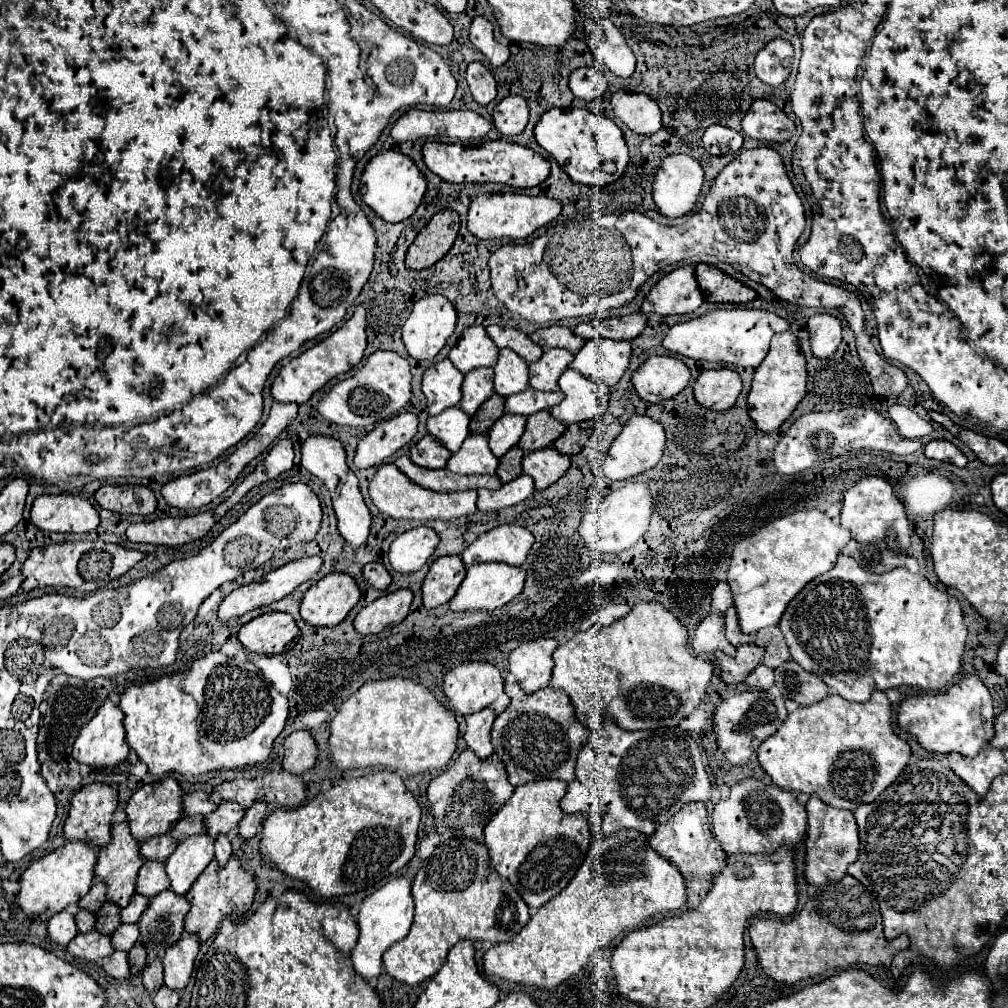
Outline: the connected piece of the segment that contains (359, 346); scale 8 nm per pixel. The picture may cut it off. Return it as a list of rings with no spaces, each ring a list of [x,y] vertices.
[[[357,306],[353,316],[337,328],[331,336],[315,344],[313,348],[305,350],[301,356],[291,360],[279,376],[273,380],[271,386],[271,396],[275,402],[295,402],[295,404],[305,404],[313,392],[321,390],[323,384],[327,384],[331,378],[349,372],[353,366],[357,366],[363,358],[363,350],[367,346],[367,334],[365,334],[365,308]]]

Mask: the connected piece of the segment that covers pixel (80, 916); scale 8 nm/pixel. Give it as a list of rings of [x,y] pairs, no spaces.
[[[79,910],[79,912],[77,912],[77,916],[75,916],[75,922],[77,922],[77,930],[79,930],[81,934],[85,934],[85,932],[93,930],[95,916],[93,916],[93,914],[89,914],[89,912],[85,912],[85,910]]]

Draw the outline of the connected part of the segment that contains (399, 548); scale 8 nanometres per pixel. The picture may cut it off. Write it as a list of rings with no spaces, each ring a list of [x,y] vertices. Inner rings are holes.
[[[427,526],[411,528],[399,534],[389,548],[389,562],[395,572],[411,574],[419,570],[437,548],[437,534]]]

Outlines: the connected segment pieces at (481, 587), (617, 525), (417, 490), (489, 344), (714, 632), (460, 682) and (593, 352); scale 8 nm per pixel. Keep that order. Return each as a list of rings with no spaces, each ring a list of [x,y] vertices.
[[[499,562],[489,564],[477,564],[467,568],[467,576],[461,582],[457,594],[449,600],[449,610],[461,612],[461,610],[495,610],[505,606],[509,600],[521,594],[525,582],[525,570],[517,566],[505,566]]]
[[[629,482],[623,488],[611,492],[609,496],[591,502],[591,506],[585,510],[581,518],[577,532],[581,534],[589,550],[595,550],[599,554],[619,554],[637,544],[637,540],[647,532],[651,504],[653,502],[647,486],[641,482]]]
[[[383,464],[377,470],[375,478],[369,484],[369,494],[371,494],[371,500],[377,506],[377,510],[395,520],[435,520],[435,518],[451,520],[451,518],[459,518],[465,514],[473,514],[477,510],[477,506],[475,506],[477,492],[475,490],[449,492],[449,494],[431,492],[417,484],[411,484],[409,478],[405,474],[401,474],[395,464]]]
[[[471,326],[467,328],[459,342],[451,348],[449,360],[461,370],[463,374],[481,368],[481,366],[495,366],[499,356],[499,348],[495,342],[487,336],[483,326]]]
[[[709,614],[695,630],[693,650],[697,654],[711,654],[711,652],[725,652],[727,656],[735,656],[735,648],[729,646],[725,638],[725,620],[723,614]]]
[[[465,662],[465,664],[455,666],[453,670],[449,670],[445,674],[443,690],[445,690],[445,696],[451,704],[451,708],[461,712],[463,716],[475,714],[483,708],[491,708],[495,714],[501,714],[509,706],[509,696],[503,690],[501,672],[495,666],[485,664],[485,662]]]
[[[605,338],[589,340],[585,346],[575,354],[575,360],[569,368],[603,382],[605,386],[615,386],[623,372],[629,366],[631,358],[631,342],[609,342]]]

